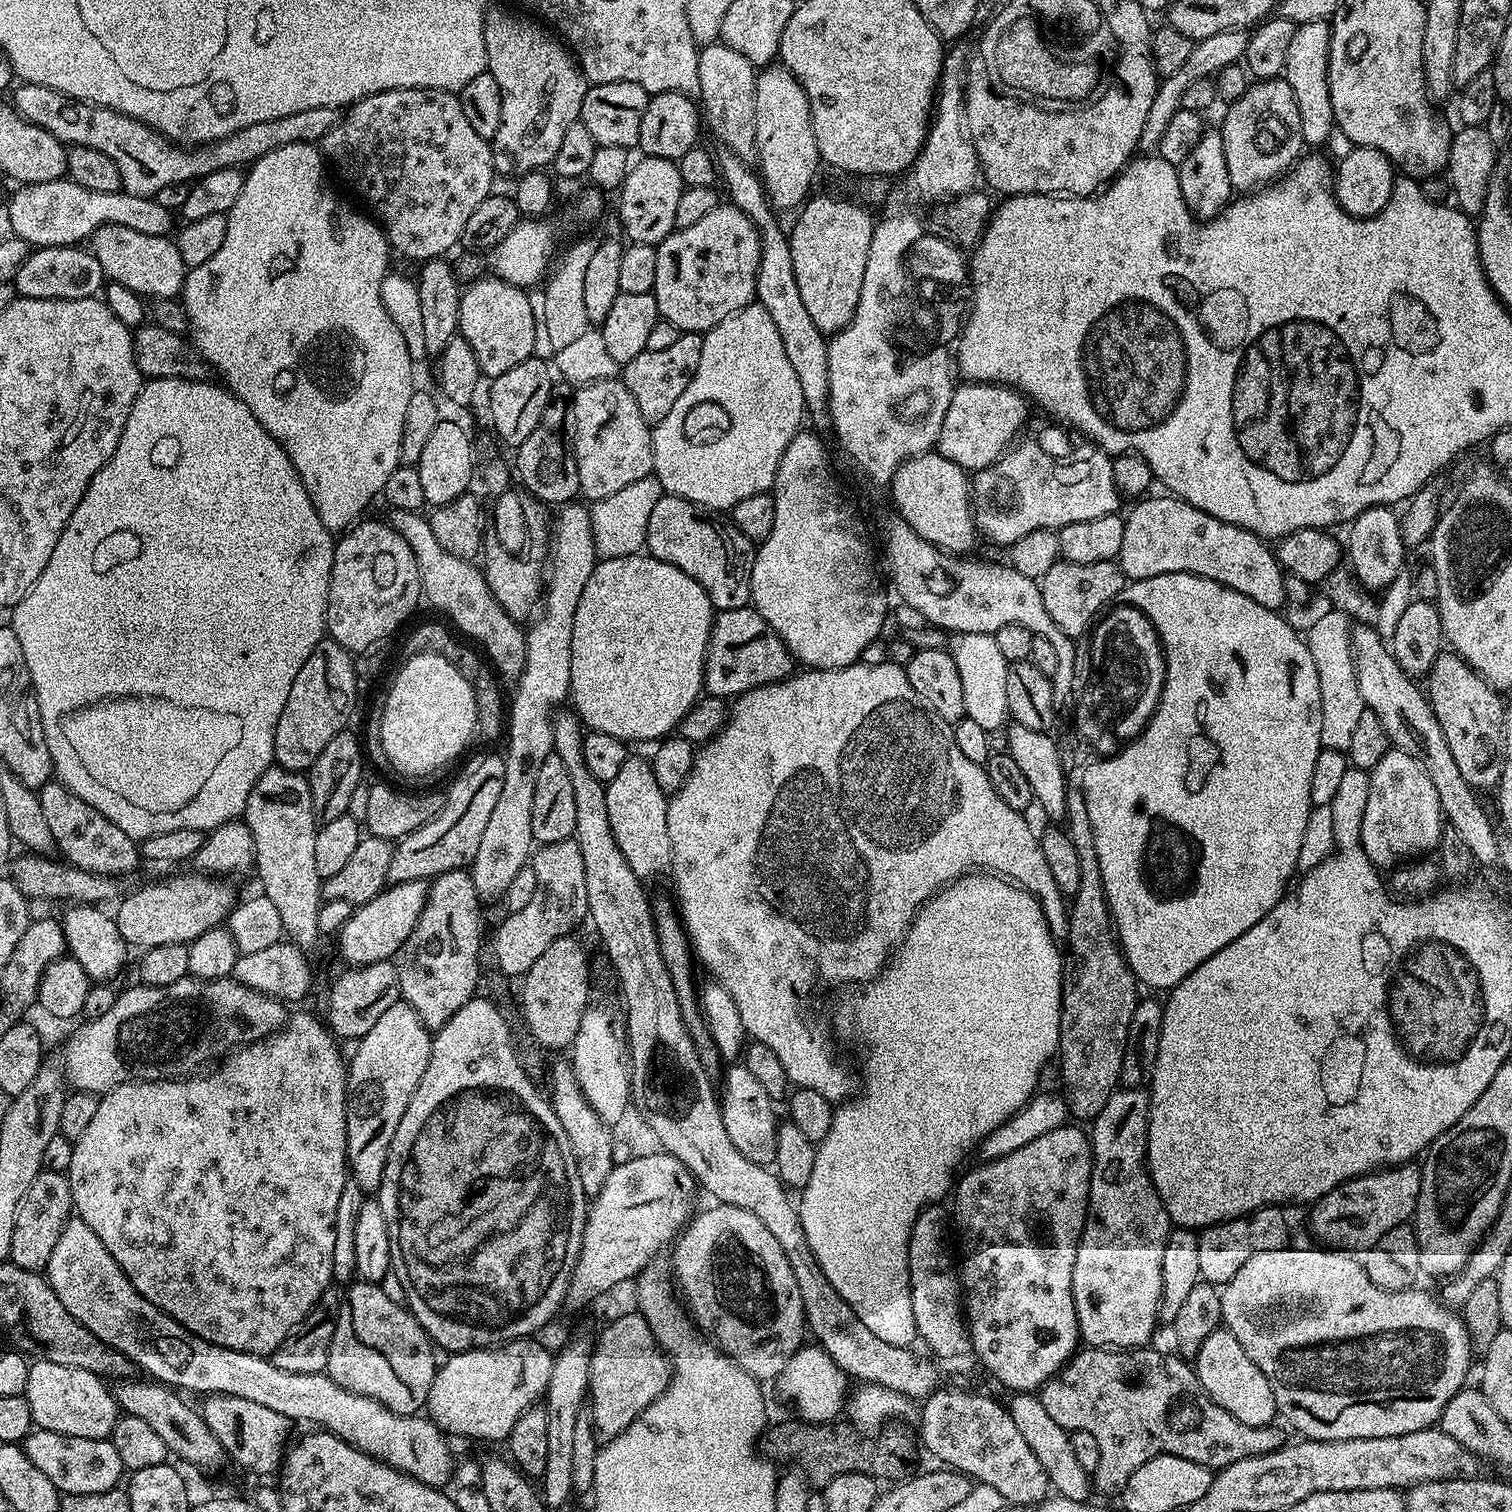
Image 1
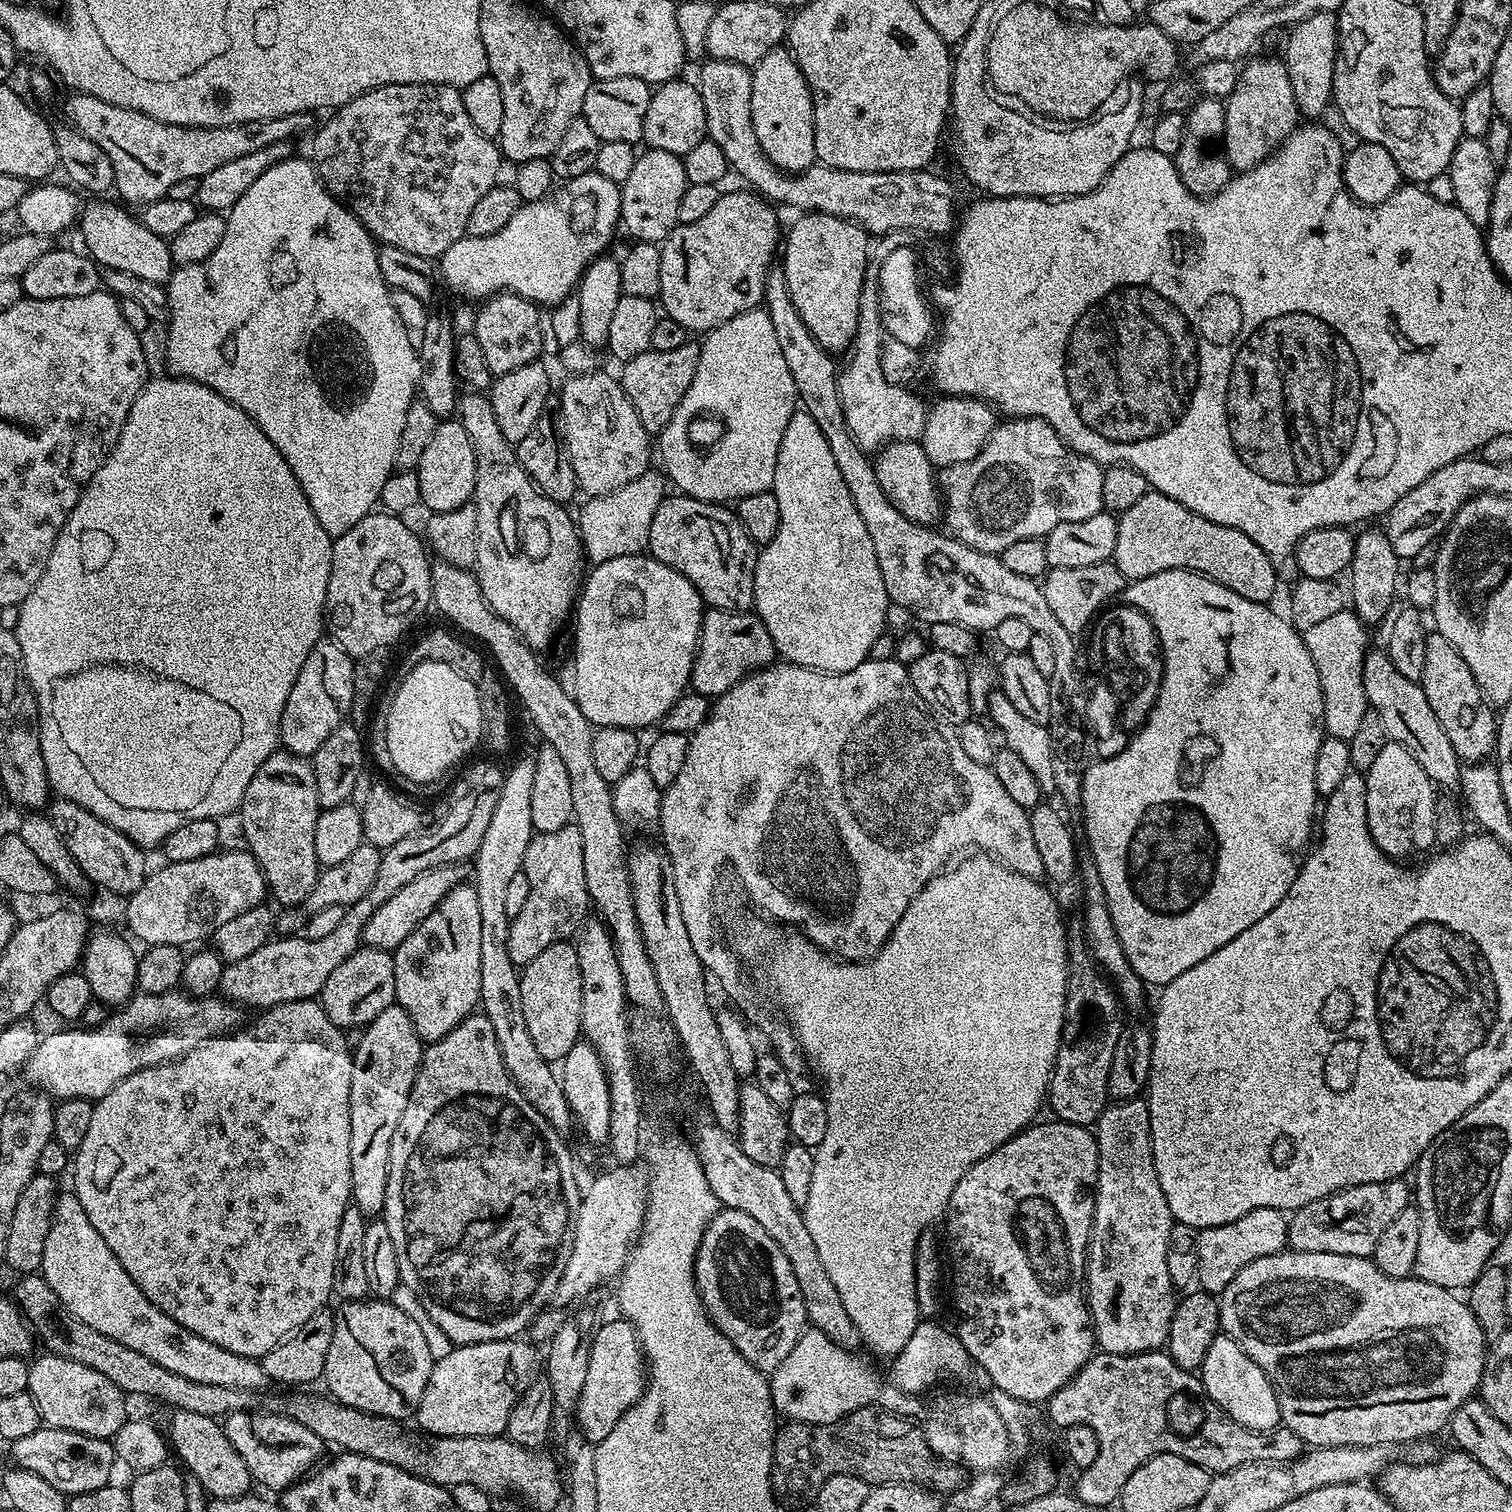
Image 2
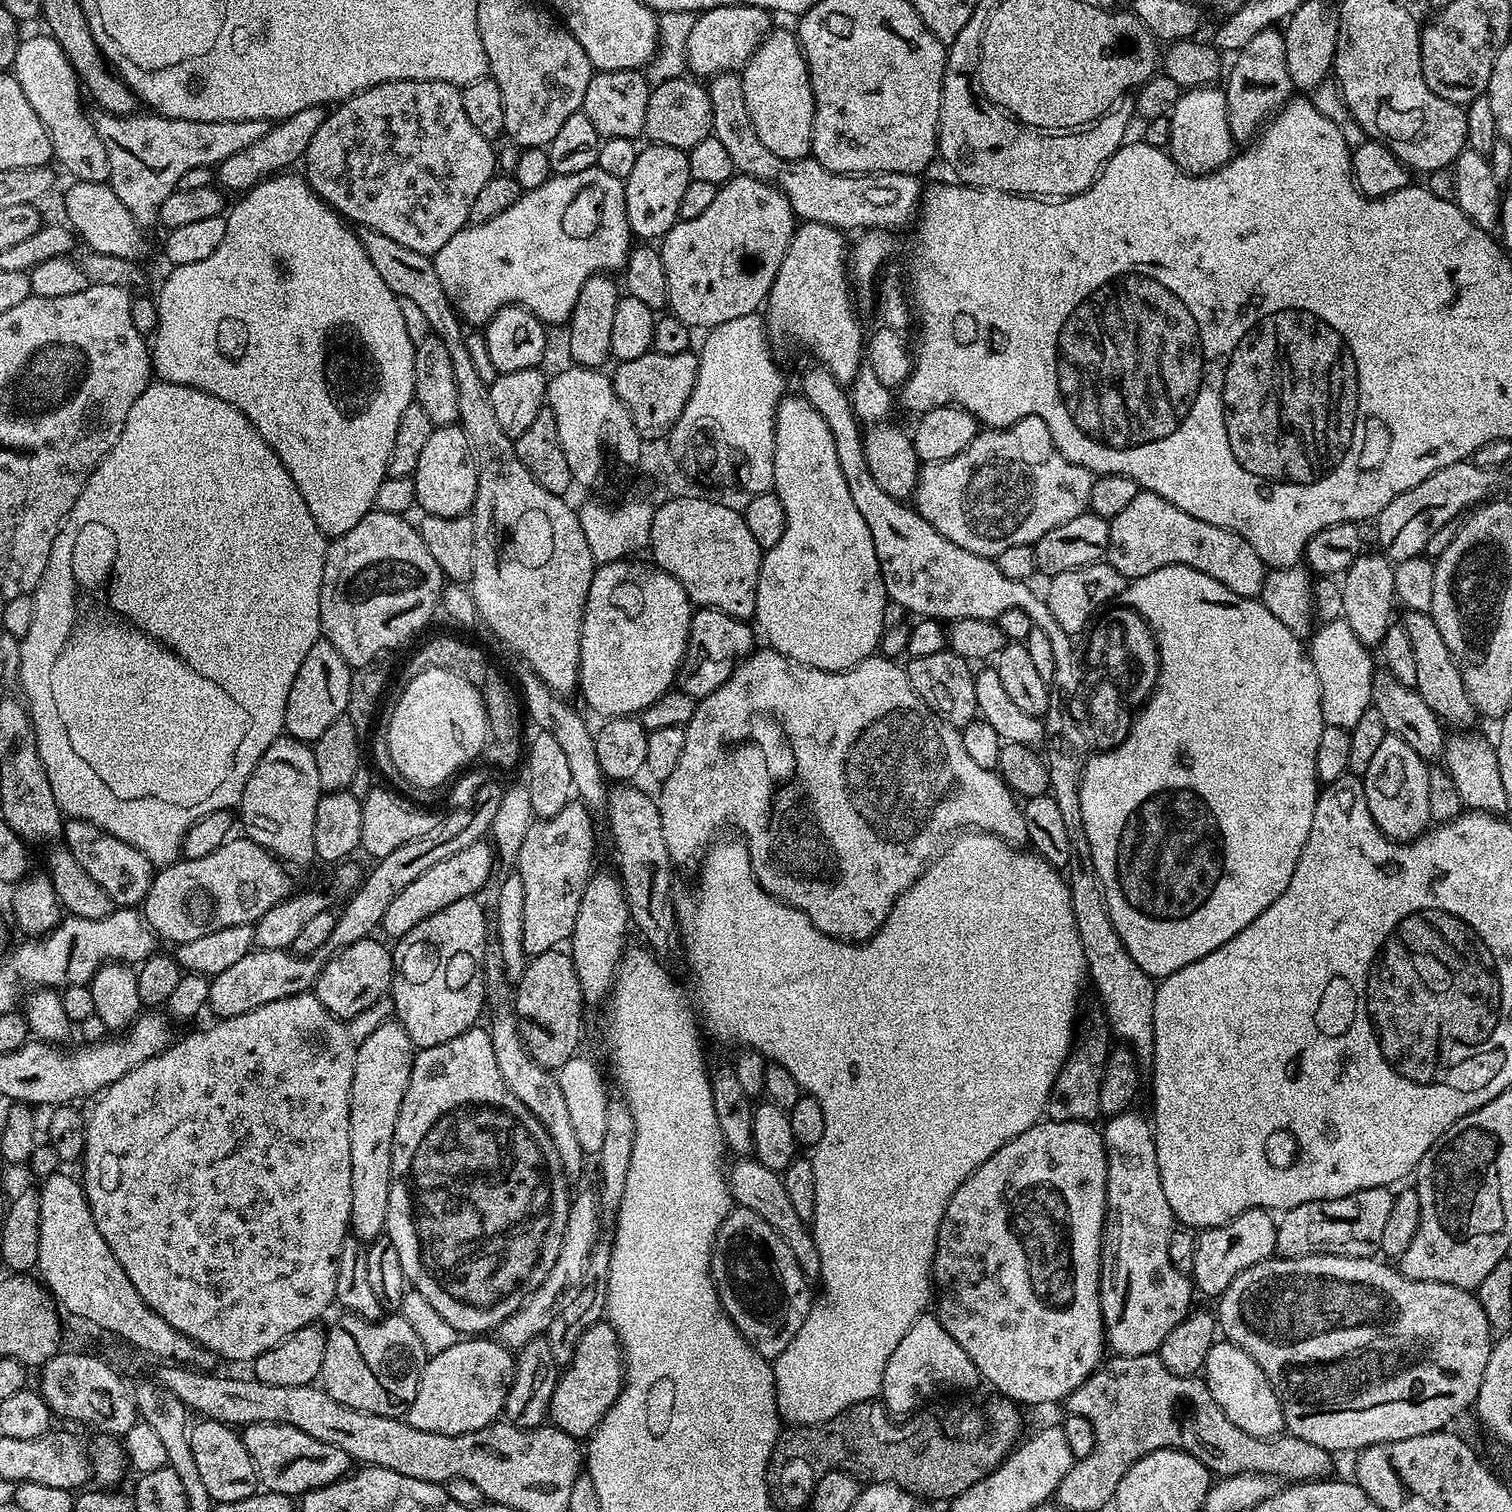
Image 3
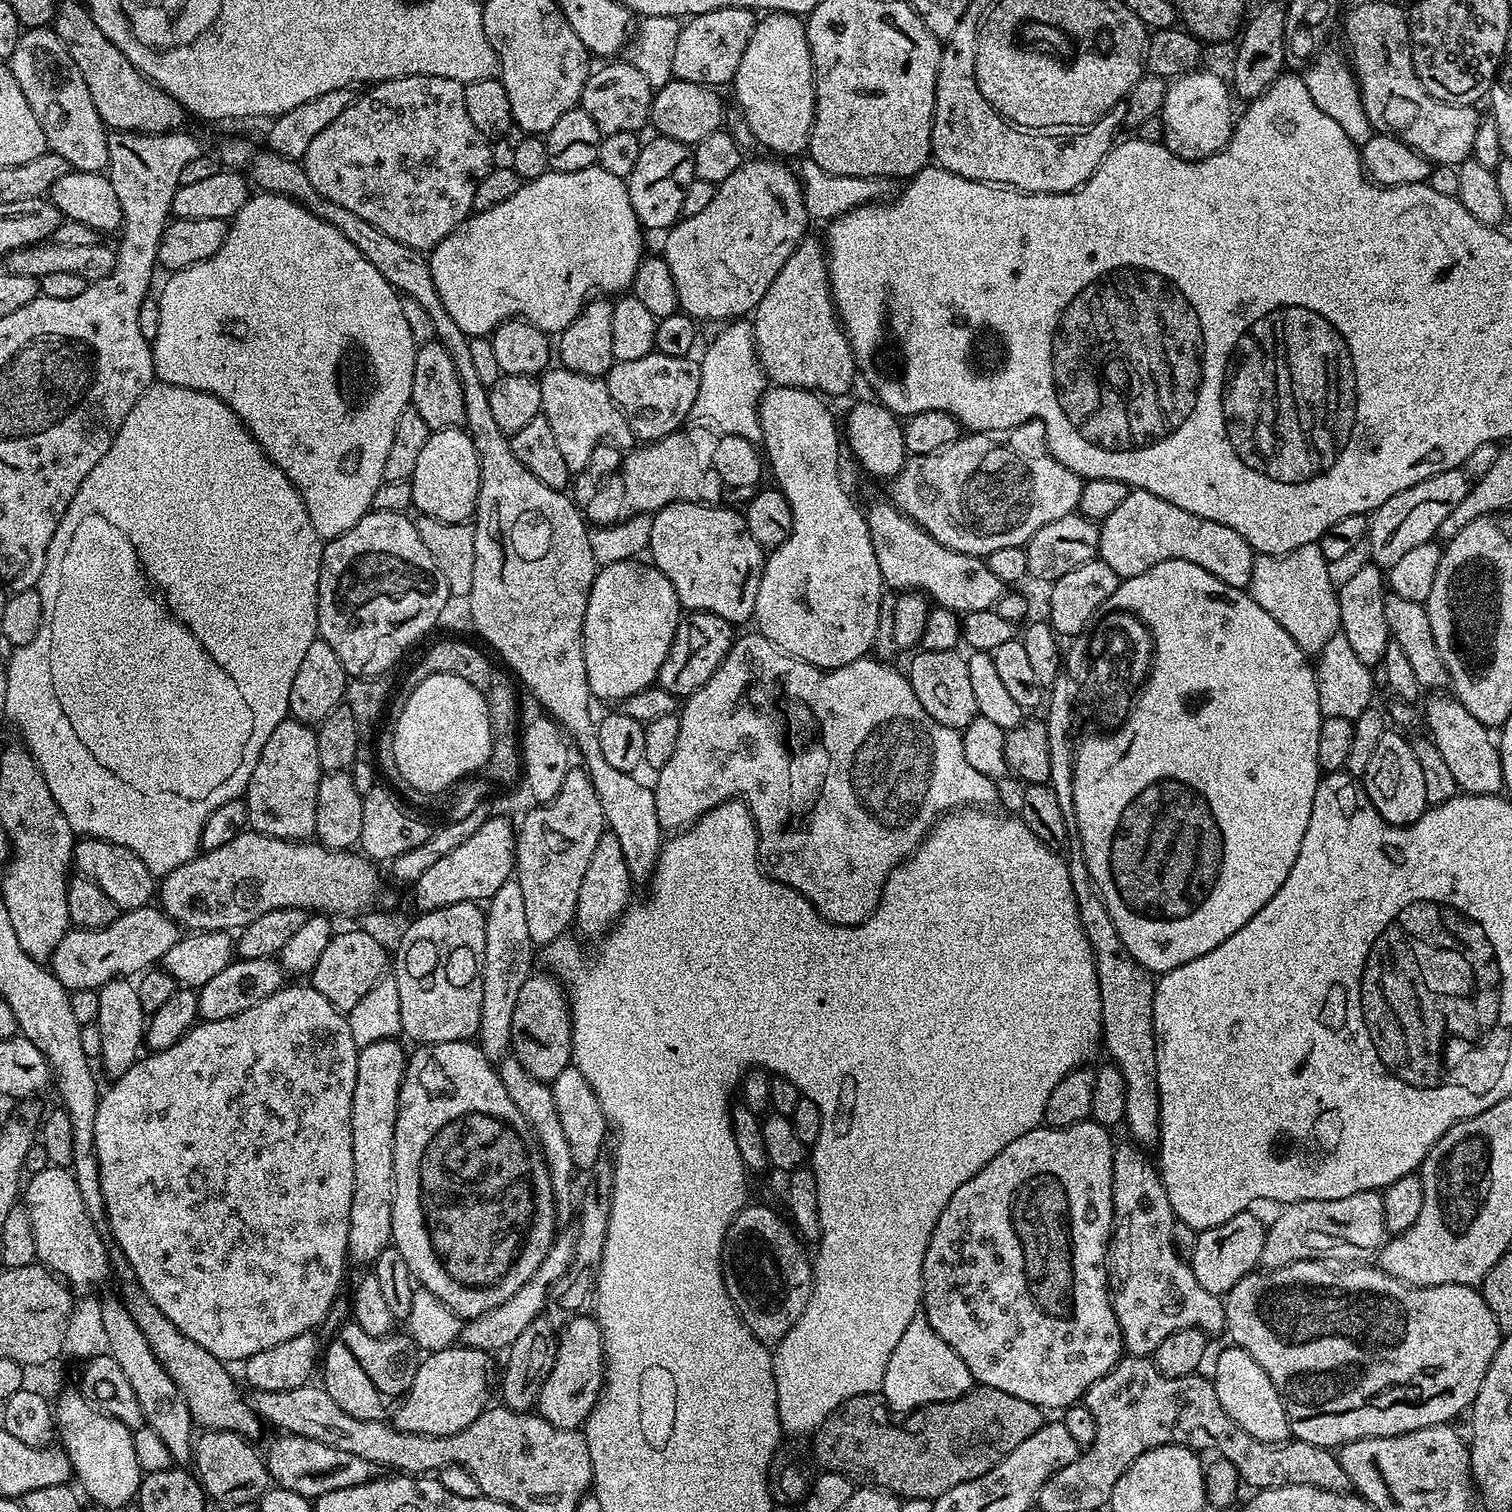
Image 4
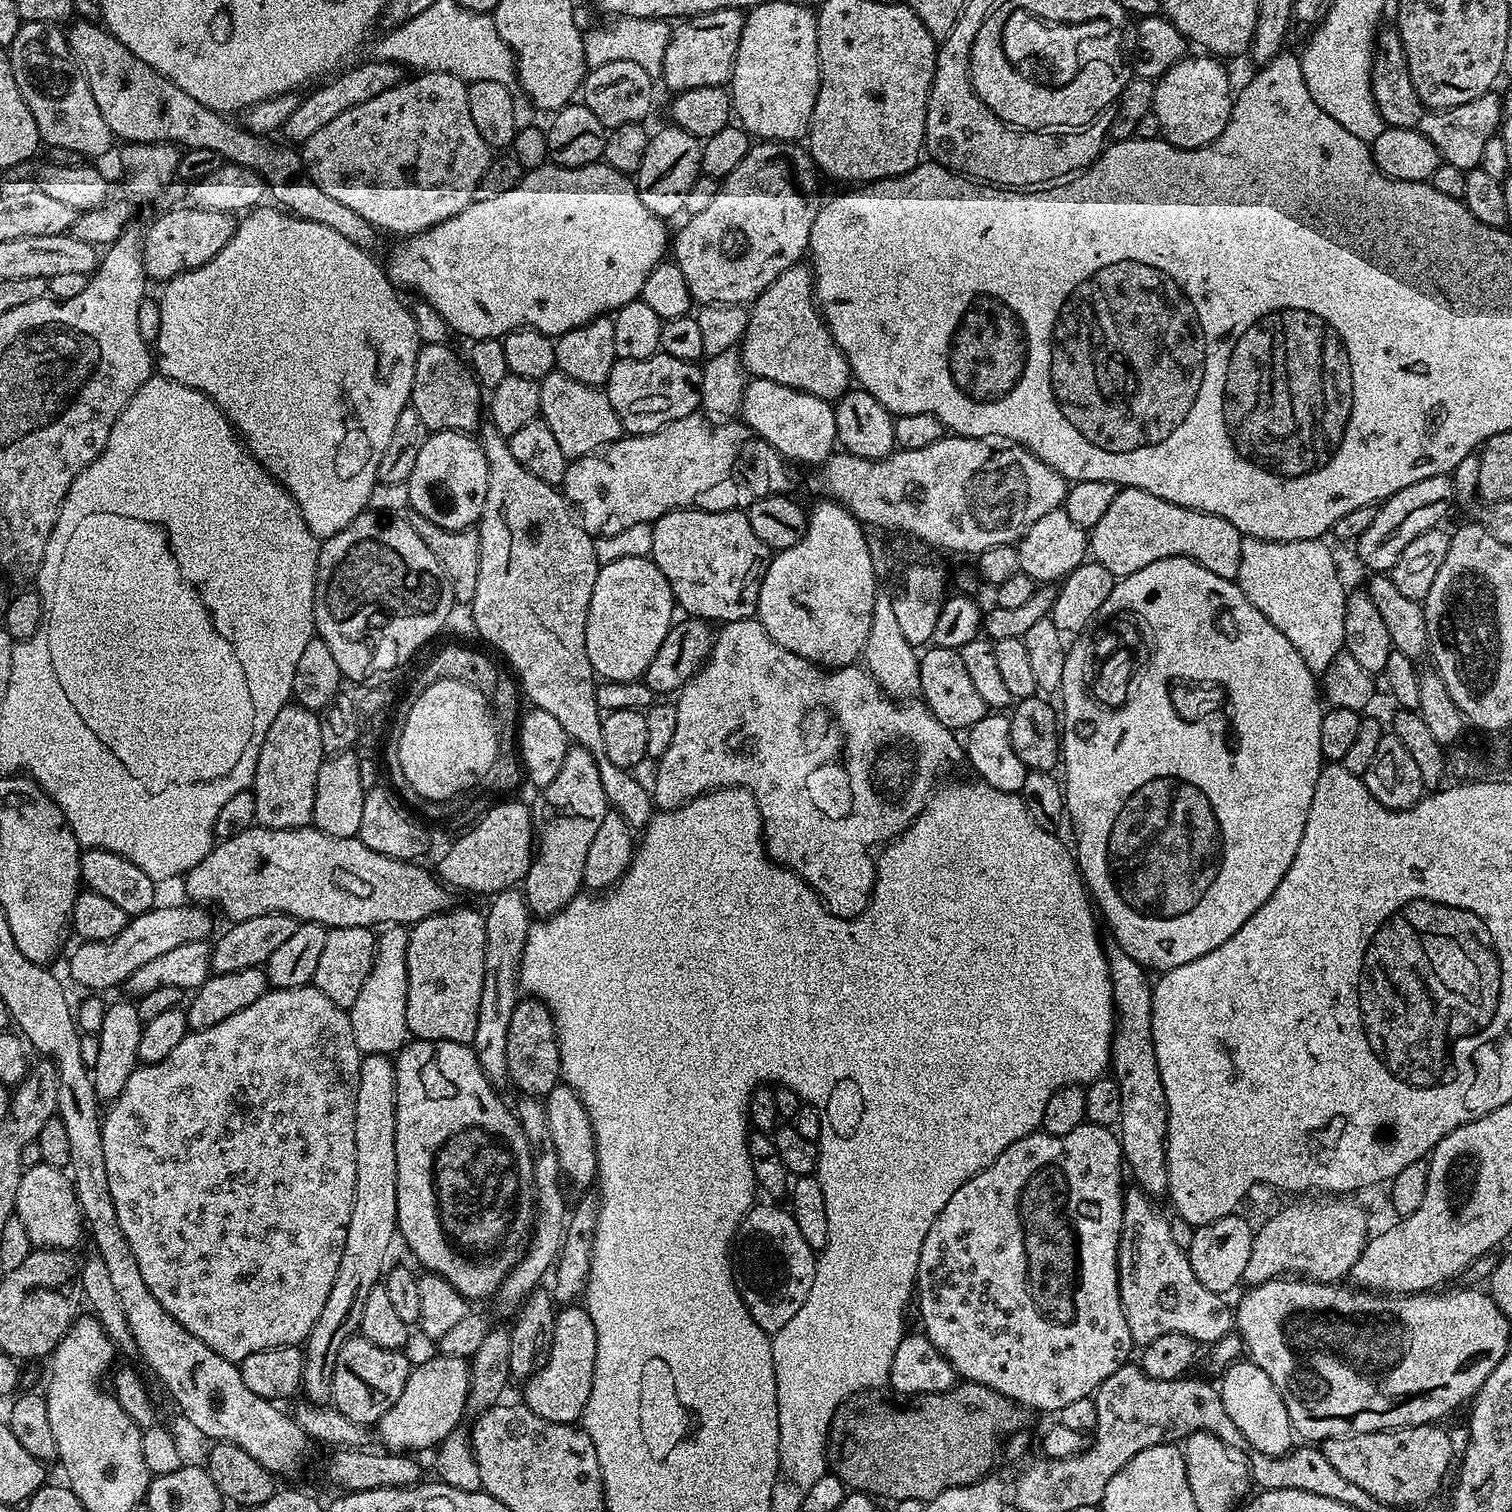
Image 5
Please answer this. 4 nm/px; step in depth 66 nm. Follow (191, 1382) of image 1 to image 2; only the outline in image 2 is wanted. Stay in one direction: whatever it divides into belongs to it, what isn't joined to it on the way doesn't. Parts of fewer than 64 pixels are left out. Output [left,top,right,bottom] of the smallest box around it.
[40,1194,269,1392]

